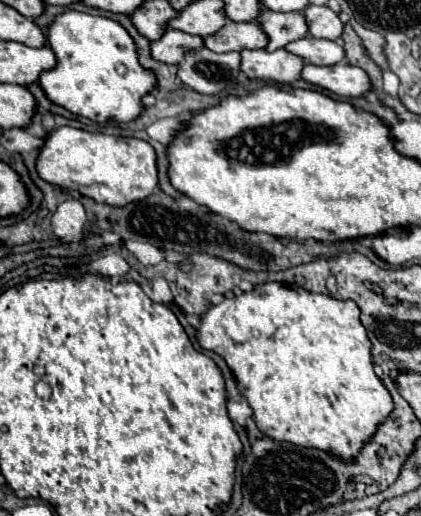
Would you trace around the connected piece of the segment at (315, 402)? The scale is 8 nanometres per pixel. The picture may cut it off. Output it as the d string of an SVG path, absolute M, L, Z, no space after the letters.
M276 281L254 285L252 291L212 305L200 317L196 339L202 349L210 349L226 359L238 379L240 393L244 393L254 411L258 429L276 441L330 449L338 457L354 457L362 449L362 441L374 433L374 425L394 409L388 389L374 373L370 339L360 323L360 309L350 299L338 301L324 293L310 293Z

